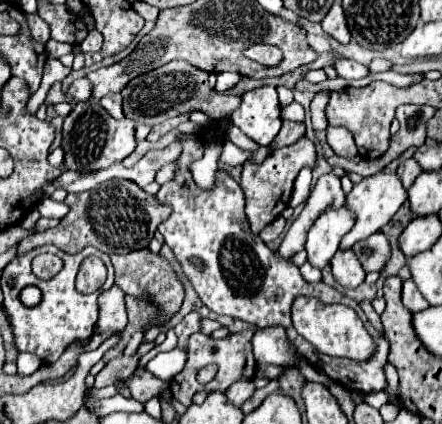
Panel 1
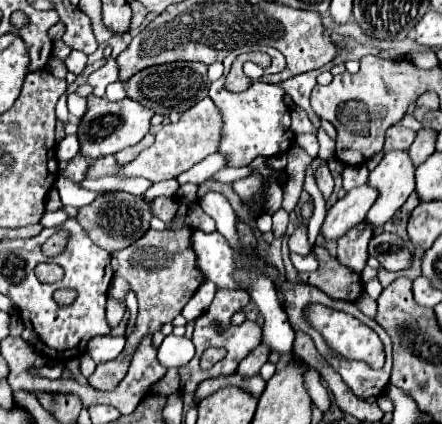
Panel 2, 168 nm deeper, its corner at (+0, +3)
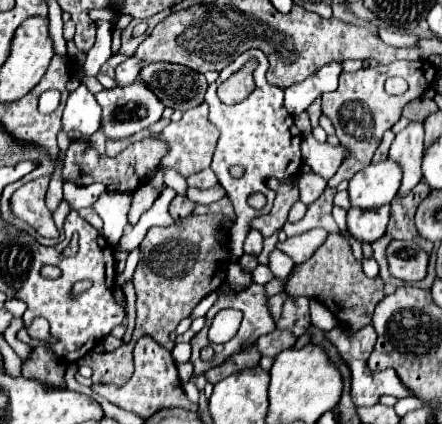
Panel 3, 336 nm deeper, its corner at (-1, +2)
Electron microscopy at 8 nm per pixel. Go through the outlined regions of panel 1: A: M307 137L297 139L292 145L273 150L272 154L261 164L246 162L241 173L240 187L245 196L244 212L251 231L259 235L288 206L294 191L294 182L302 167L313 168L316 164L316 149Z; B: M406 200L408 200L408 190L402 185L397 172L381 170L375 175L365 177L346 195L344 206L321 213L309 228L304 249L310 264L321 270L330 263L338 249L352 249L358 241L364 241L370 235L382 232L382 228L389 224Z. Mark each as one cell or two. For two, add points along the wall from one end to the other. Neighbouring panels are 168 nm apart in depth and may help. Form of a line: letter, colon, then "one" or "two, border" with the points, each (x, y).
A: one
B: two, border (344, 206), (350, 208), (356, 218), (353, 226), (341, 238), (340, 247)

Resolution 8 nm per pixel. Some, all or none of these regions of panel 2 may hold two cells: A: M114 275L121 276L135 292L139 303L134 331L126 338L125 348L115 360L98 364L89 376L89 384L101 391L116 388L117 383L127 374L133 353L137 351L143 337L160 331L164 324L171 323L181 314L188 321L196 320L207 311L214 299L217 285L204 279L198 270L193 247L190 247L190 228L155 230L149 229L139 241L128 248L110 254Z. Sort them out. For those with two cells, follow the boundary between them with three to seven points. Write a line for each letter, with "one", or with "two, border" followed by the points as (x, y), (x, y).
A: two, border (204, 279), (184, 304), (180, 313)

